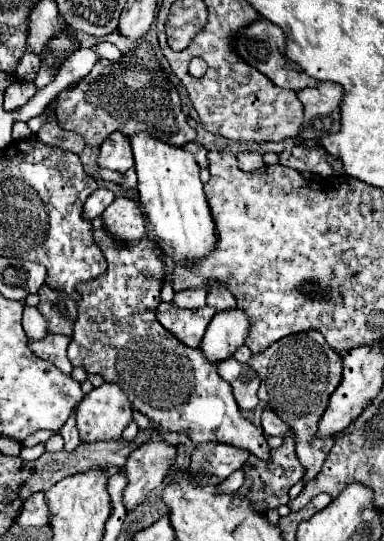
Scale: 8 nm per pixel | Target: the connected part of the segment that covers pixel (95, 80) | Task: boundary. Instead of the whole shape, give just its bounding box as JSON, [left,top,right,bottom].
[54,40,196,146]

